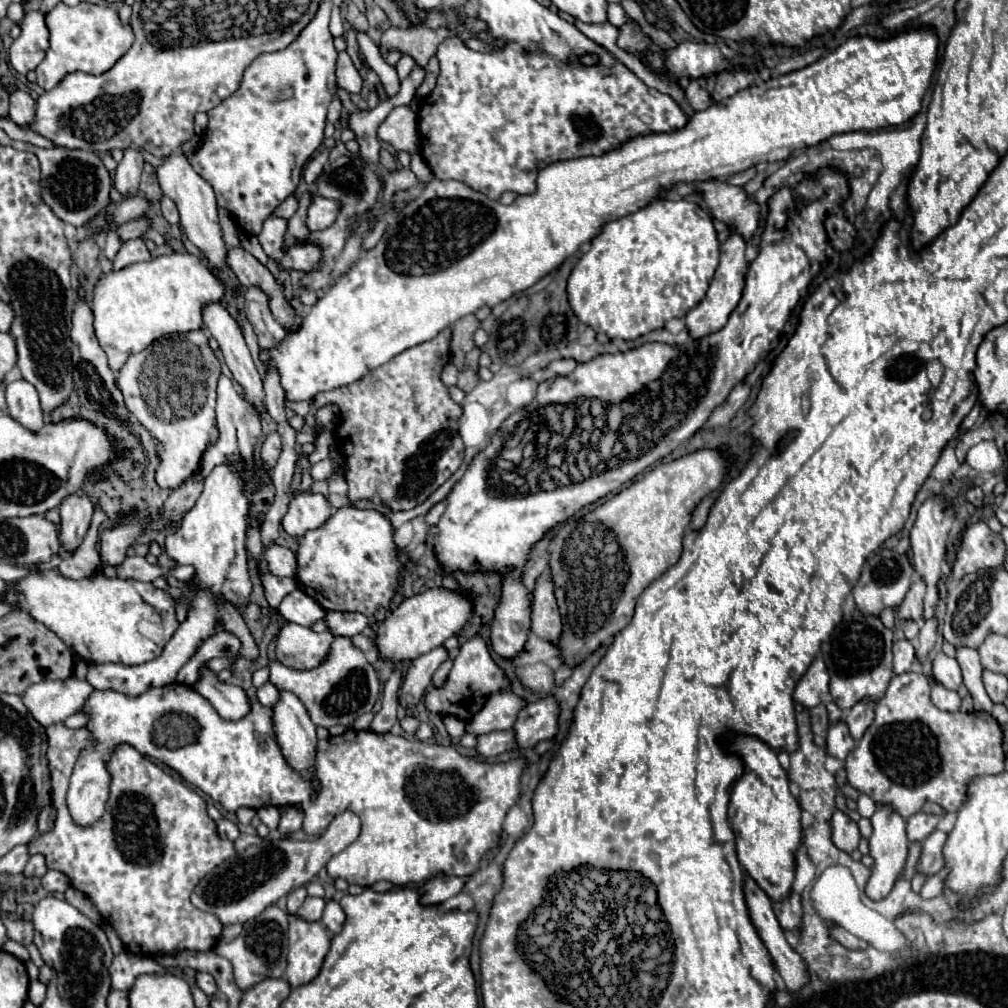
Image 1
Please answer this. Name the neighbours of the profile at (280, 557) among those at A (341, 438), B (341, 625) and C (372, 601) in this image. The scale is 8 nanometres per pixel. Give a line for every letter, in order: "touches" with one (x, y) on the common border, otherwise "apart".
A: apart
B: apart
C: touches (295, 562)

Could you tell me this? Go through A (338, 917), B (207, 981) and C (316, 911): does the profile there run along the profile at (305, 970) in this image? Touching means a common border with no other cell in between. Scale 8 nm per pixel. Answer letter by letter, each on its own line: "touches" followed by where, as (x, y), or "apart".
A: touches (326, 929)
B: apart
C: touches (306, 921)

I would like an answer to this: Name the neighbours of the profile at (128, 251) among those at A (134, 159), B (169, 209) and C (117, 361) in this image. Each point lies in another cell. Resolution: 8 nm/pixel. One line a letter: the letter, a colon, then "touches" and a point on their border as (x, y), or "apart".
A: apart
B: apart
C: touches (133, 263)

